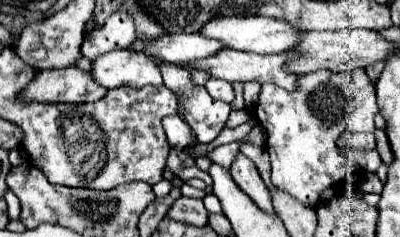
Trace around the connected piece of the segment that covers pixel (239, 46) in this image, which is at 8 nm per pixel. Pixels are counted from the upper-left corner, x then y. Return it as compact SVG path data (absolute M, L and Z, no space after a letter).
M225 16L225 18L209 20L199 30L199 34L203 34L205 38L219 40L223 44L223 48L227 48L227 50L279 54L279 52L287 52L289 48L293 48L301 32L291 28L289 24L283 24L281 20L271 20L271 18L263 18L263 16L255 16L255 18L251 18L251 16Z

